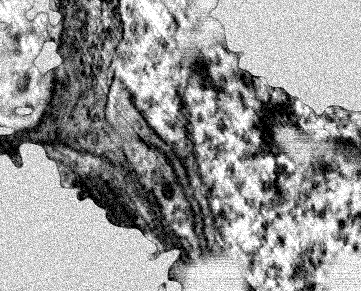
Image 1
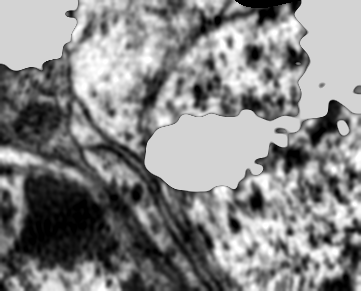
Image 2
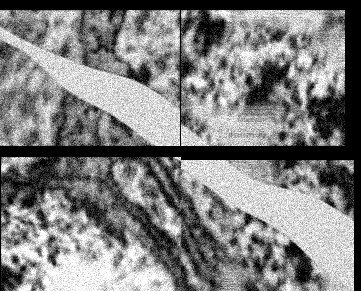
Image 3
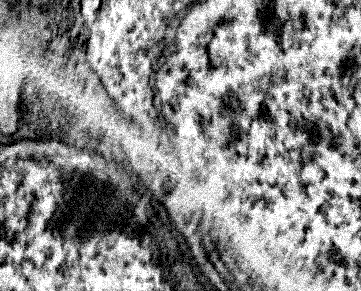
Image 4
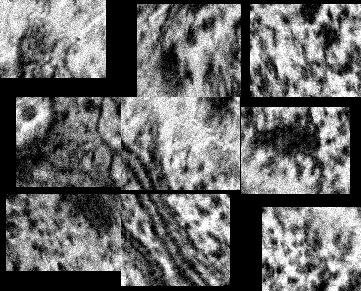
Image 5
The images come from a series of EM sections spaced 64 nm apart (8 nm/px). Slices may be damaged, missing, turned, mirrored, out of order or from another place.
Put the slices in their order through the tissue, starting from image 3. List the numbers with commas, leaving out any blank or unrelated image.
3, 5, 1, 4, 2

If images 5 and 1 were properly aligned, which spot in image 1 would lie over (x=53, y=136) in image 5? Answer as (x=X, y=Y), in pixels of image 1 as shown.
(x=65, y=130)

